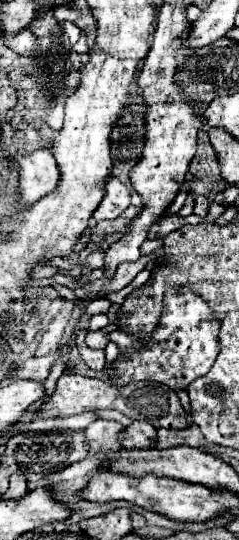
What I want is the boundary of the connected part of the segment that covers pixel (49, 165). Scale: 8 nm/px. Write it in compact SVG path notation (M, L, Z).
M48 148L20 158L20 192L26 204L34 204L54 192L60 182L58 164Z

